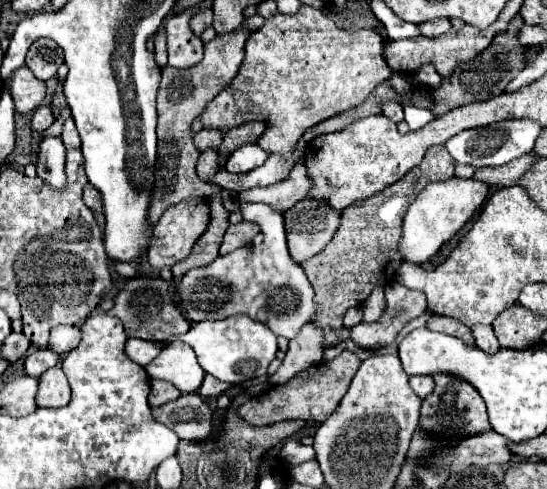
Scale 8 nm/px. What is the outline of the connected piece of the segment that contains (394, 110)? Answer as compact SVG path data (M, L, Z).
M387 101L383 105L383 115L393 119L395 123L401 123L403 121L403 107L399 103L395 103L395 101Z

